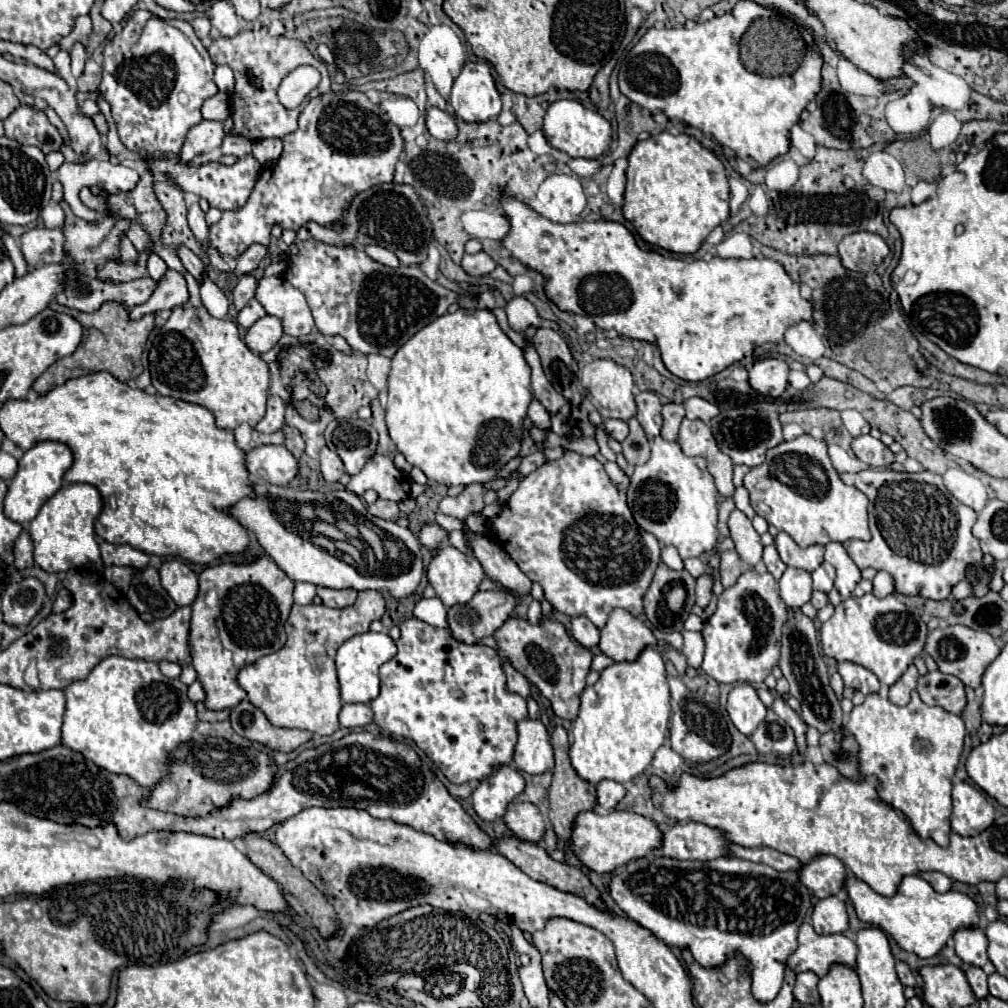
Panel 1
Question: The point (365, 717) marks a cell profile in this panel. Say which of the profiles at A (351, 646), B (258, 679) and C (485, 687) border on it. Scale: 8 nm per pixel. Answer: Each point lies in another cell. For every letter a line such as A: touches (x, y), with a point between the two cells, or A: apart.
A: touches (355, 703)
B: touches (338, 715)
C: touches (371, 711)

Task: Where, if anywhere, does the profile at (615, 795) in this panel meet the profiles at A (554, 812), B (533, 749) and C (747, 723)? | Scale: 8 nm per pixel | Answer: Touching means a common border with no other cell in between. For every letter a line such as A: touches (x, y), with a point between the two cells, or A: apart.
A: touches (595, 793)
B: apart
C: apart

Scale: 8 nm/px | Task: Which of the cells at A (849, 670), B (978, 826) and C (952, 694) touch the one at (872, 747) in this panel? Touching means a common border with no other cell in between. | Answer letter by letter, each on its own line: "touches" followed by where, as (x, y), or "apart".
A: touches (873, 693)
B: touches (951, 807)
C: touches (946, 709)

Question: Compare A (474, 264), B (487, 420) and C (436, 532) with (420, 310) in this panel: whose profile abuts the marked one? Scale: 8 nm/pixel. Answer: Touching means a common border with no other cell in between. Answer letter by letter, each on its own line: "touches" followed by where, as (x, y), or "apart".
A: apart
B: touches (417, 331)
C: apart

